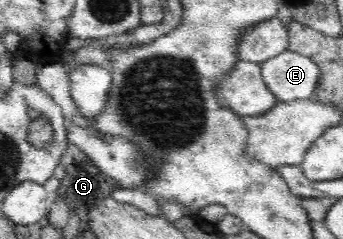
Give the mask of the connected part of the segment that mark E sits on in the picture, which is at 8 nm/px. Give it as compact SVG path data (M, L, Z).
M286 49L260 63L266 86L282 102L312 98L321 81L321 67L312 58Z

